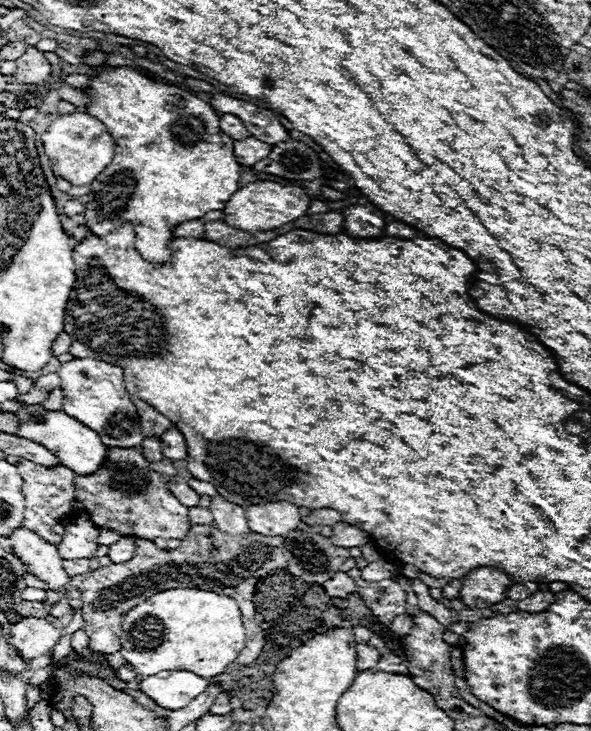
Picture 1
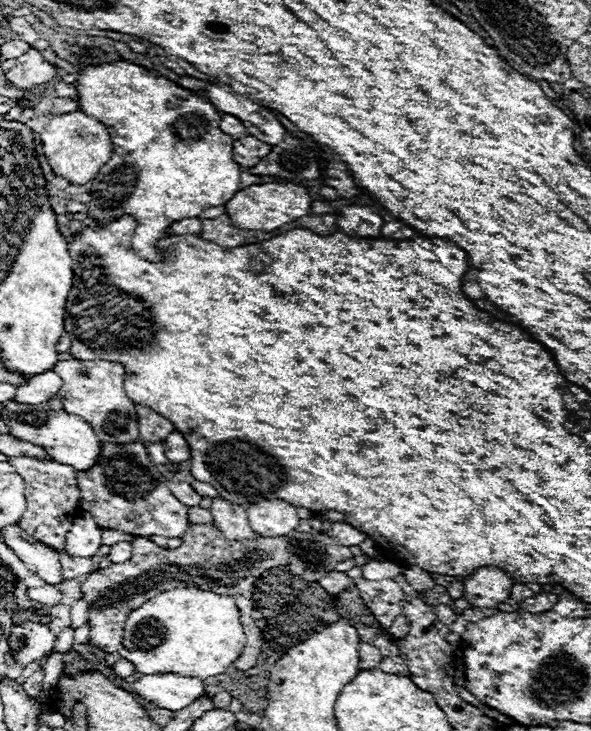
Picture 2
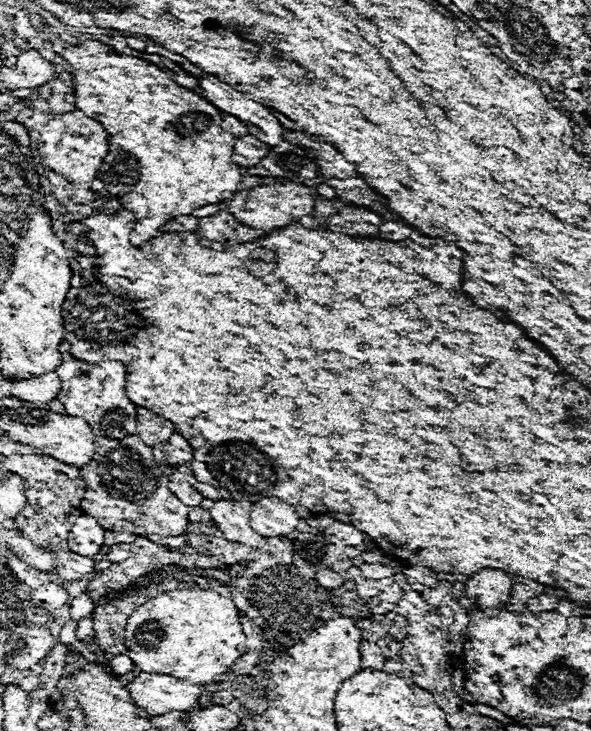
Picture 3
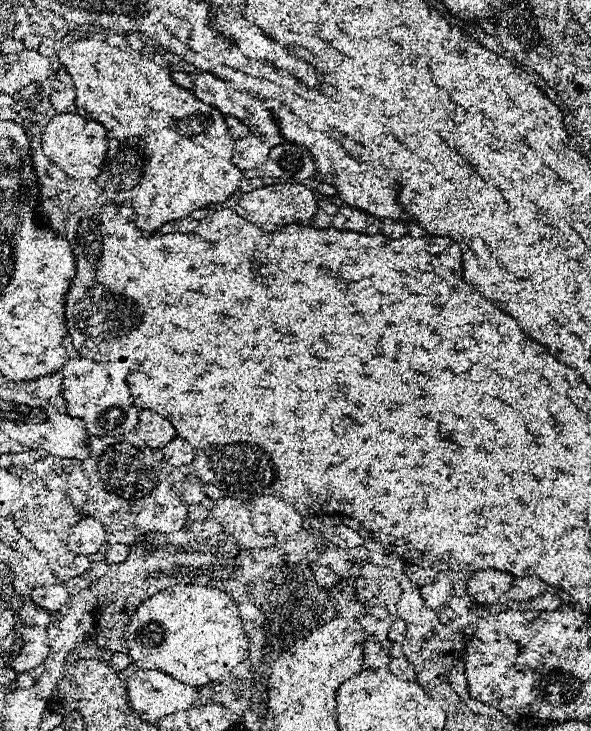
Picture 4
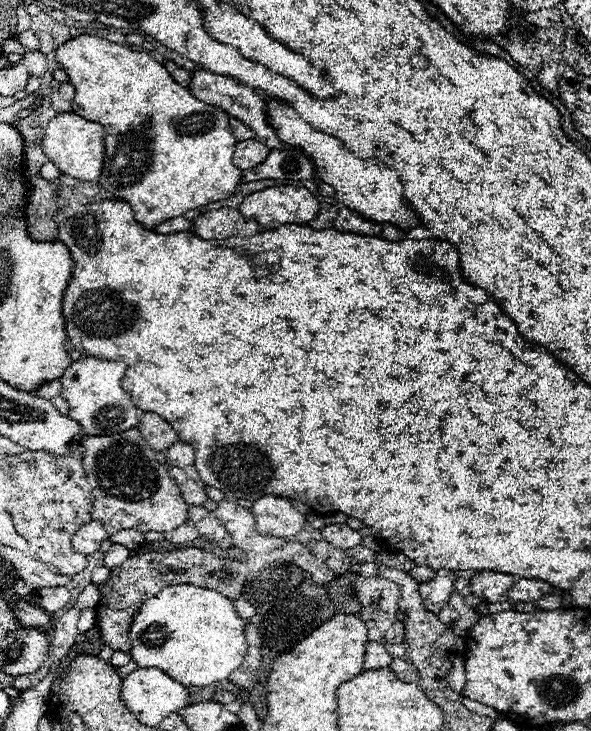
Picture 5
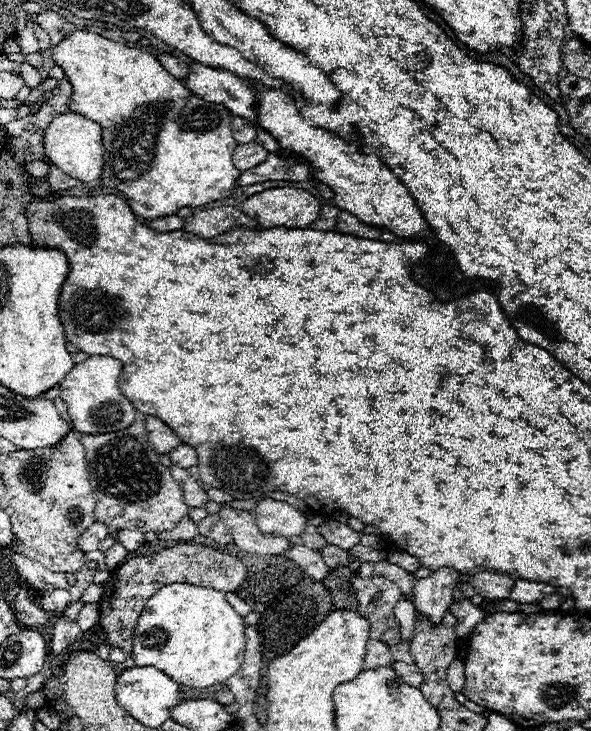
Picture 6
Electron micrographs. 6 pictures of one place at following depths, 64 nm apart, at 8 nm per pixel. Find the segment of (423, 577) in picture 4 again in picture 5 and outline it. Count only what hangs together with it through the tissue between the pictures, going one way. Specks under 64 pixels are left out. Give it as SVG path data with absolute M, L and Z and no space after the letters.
M415 566L408 573L418 583L428 582L436 576L436 572L427 566Z

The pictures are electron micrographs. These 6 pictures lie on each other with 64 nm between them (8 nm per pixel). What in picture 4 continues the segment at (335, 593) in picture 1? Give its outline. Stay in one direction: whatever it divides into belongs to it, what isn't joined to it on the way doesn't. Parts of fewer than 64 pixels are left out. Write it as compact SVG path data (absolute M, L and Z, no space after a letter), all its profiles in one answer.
M316 564L314 566L314 580L322 586L328 586L328 584L336 584L340 580L340 576L336 572L332 572L328 566L324 564Z

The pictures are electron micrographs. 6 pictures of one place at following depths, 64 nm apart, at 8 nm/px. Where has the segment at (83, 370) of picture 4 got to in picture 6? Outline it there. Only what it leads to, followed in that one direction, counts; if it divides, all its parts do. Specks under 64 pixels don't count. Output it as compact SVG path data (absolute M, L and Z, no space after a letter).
M90 356L88 360L76 364L60 382L60 398L68 406L70 422L76 432L82 434L108 434L128 428L136 422L138 410L120 392L118 380L122 374L122 364L110 356Z

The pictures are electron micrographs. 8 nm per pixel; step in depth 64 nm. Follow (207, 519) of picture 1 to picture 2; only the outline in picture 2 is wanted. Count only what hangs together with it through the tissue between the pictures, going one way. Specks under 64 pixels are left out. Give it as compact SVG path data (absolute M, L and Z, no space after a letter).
M200 506L188 508L188 516L190 516L190 524L212 524L210 512L206 508L200 508Z

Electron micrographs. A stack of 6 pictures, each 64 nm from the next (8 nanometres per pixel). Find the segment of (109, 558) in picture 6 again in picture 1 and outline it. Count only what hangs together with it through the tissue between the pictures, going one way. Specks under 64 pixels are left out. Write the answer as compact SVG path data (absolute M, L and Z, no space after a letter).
M120 538L116 544L110 546L108 550L108 558L114 562L114 564L120 564L120 562L128 562L132 560L136 554L136 544L134 544L134 538Z

